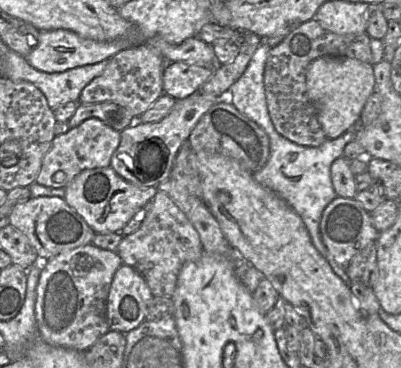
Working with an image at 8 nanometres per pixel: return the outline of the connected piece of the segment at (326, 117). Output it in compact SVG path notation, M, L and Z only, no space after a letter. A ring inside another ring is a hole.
M323 56L309 65L306 73L308 96L328 139L335 139L358 126L362 109L374 92L373 71L372 64L346 57Z

